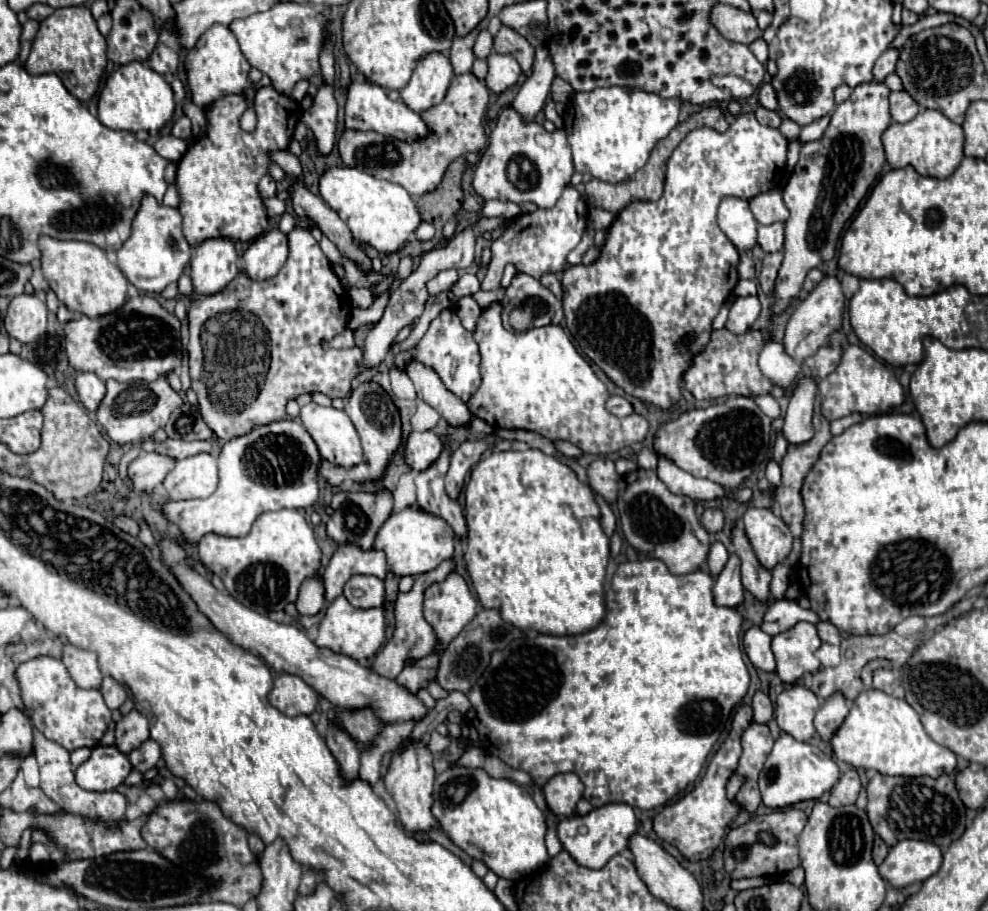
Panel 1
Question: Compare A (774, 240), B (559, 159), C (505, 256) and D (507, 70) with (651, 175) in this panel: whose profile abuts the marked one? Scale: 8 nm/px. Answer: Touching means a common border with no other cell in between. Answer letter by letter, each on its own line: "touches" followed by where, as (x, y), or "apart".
A: apart
B: apart
C: touches (585, 199)
D: apart

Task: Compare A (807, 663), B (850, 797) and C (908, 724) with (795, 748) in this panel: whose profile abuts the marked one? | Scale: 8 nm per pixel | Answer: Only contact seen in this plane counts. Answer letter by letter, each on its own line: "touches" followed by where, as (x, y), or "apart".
A: apart
B: touches (835, 783)
C: touches (835, 759)

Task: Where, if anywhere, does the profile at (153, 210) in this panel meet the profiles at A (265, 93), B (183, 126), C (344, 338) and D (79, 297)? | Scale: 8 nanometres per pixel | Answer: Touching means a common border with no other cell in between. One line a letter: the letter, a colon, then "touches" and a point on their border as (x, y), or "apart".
A: touches (182, 228)
B: apart
C: apart
D: touches (121, 272)

